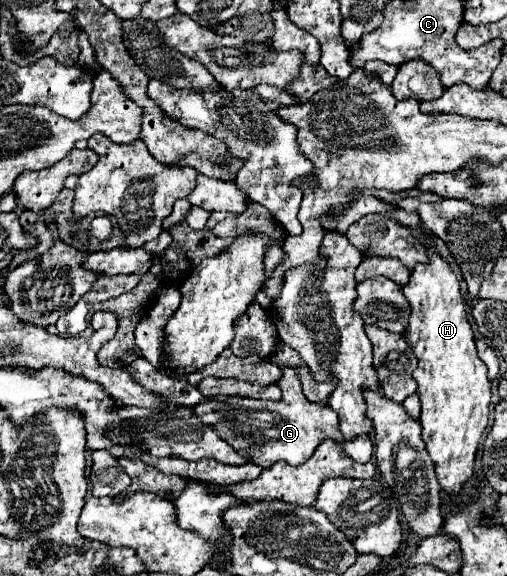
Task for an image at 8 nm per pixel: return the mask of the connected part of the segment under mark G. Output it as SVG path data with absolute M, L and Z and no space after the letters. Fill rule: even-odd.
M281 366L283 376L279 378L279 388L283 392L281 400L255 400L255 398L243 398L243 396L211 396L201 400L197 406L193 406L193 414L207 426L211 426L217 436L221 436L225 442L229 442L237 452L243 456L249 456L251 462L255 462L261 468L269 468L271 464L285 460L287 464L299 466L305 460L311 458L315 448L325 440L333 438L341 444L345 444L345 454L351 456L355 462L369 462L373 456L373 444L365 436L355 438L353 442L347 442L339 430L339 416L333 412L333 408L327 404L317 404L307 400L301 388L299 372L293 366Z

